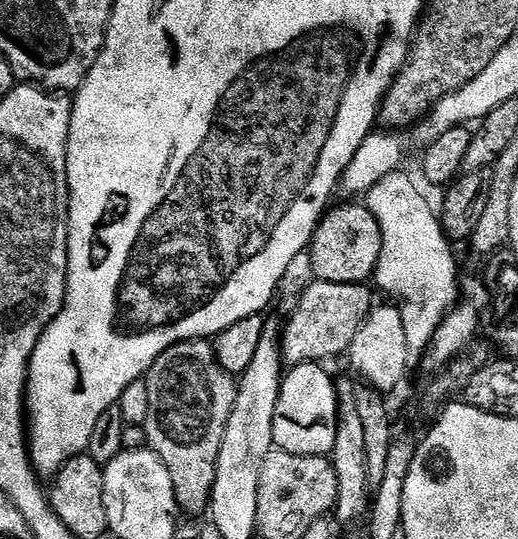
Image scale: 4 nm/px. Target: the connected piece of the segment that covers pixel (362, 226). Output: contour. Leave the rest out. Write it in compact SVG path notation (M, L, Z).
M367 205L335 206L321 218L306 251L316 273L313 275L334 284L367 283L375 275L378 256L382 254L382 228L378 228L378 220L374 220Z

